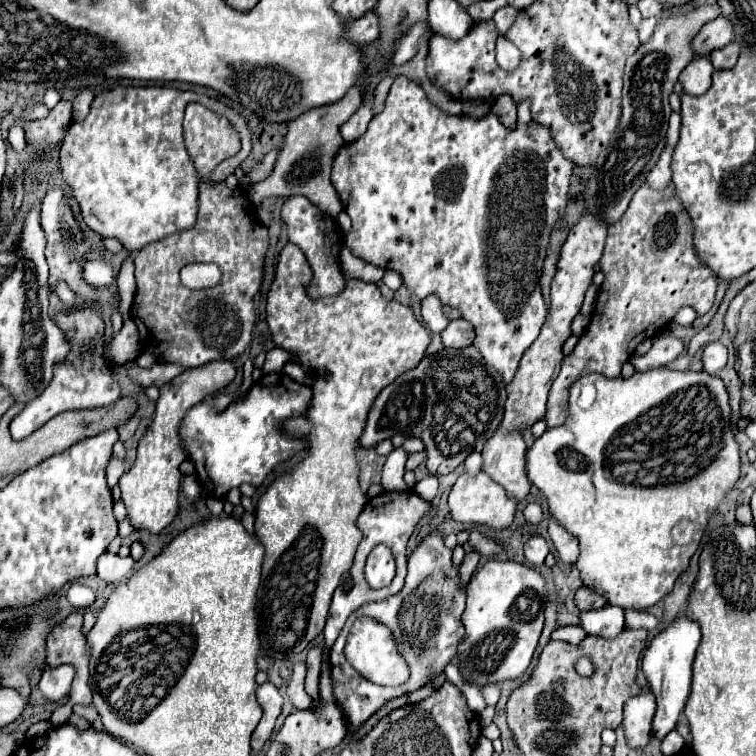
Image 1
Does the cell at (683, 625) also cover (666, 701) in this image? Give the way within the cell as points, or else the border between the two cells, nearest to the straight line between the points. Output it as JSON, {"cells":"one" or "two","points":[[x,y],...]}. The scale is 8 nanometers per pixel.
{"cells":"one","points":[[668,700]]}

